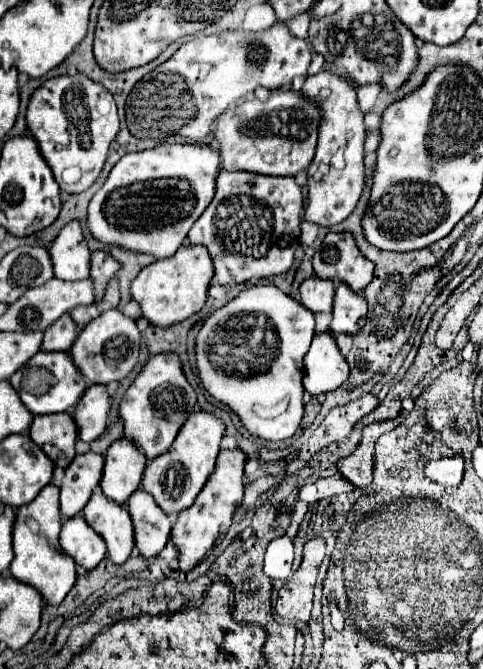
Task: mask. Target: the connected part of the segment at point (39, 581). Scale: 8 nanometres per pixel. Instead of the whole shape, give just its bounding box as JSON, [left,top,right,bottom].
[9,483,77,605]

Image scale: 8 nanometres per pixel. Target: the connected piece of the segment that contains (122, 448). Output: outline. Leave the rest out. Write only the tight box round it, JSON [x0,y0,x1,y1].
[101,437,145,505]

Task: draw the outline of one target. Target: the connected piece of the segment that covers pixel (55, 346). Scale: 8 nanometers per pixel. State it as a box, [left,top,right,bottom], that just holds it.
[41,313,79,351]

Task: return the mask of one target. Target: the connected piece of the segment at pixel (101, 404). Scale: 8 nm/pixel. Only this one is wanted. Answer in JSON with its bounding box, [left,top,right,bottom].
[73,385,111,443]

